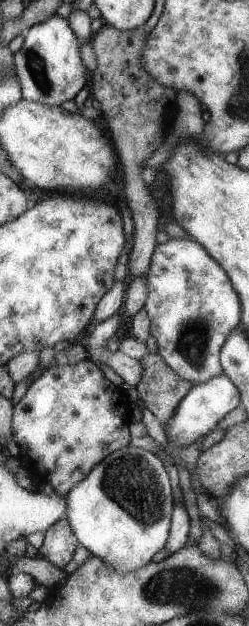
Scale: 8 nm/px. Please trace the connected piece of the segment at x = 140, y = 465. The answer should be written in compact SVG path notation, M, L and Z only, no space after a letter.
M122 447L105 456L80 483L65 495L64 518L79 544L92 556L116 571L127 573L145 566L150 558L164 546L170 528L172 494L166 470L154 453L136 447Z

